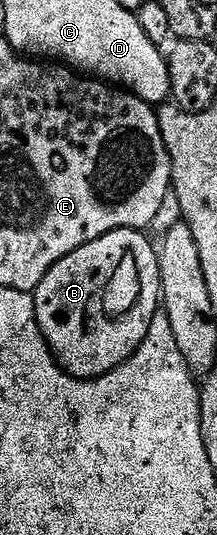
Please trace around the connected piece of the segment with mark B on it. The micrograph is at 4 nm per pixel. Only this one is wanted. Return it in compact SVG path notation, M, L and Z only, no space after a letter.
M117 229L100 235L84 247L60 259L34 290L34 319L54 360L72 377L93 379L126 364L147 340L151 324L160 309L160 271L156 245L136 229Z

